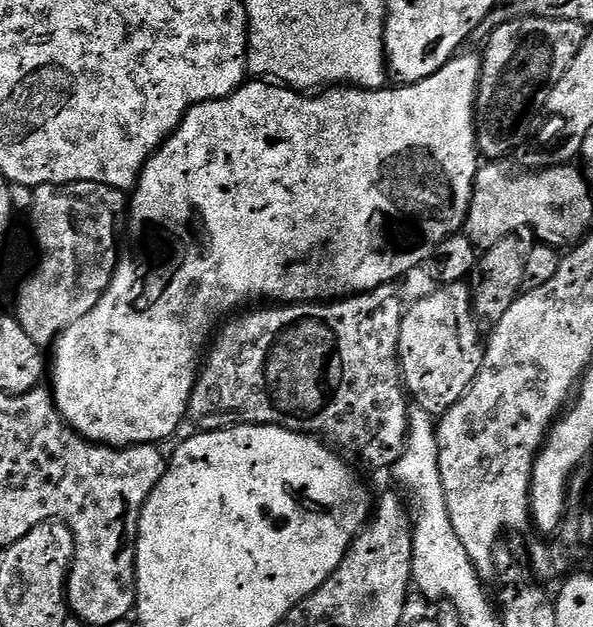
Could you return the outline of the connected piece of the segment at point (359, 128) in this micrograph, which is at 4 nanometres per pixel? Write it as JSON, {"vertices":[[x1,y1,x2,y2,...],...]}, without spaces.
{"vertices":[[458,54,454,56,452,60,448,60,435,74,431,74,431,78,423,78,423,82,415,82,414,84,386,86,384,88,333,86,328,90,322,91,320,94,302,94,300,91,288,86,282,86,277,82,266,82,261,78,253,78,242,84,240,88,234,90,227,98,208,100,202,104,196,104,193,108,189,108,185,117,181,119,179,127,161,143,160,148,153,153,153,157,145,163,145,169,142,170,141,176,137,180,137,186,132,189,131,199,127,204,127,236,129,232,130,252,129,257,127,257,126,260,124,257,123,260,123,268,126,268,129,272,124,272,124,270,114,272,111,282,103,294,103,298,99,298,99,302,91,311,87,314,83,314,83,318,79,318,79,322,75,322,64,334,57,337,55,341,55,347,52,349,52,351,54,350,53,360,51,356,51,380,53,376,51,391,53,393,53,402,56,404,57,411,60,412,61,417,64,418,80,436,84,436,90,444,103,444,111,448,131,448,135,444,160,445,162,443,160,440,165,440,168,436,175,435,177,427,181,424,181,420,183,424,183,421,186,419,189,410,191,390,197,381,199,361,202,359,203,349,210,343,211,337,218,327,217,320,222,319,221,321,224,321,230,314,236,313,238,311,236,308,239,307,240,304,245,304,248,300,265,300,261,302,276,302,281,306,286,304,332,302,338,298,356,296,359,292,369,292,373,288,384,288,392,285,394,282,397,282,393,280,399,279,400,276,407,275,416,264,418,267,418,265,422,263,422,253,424,253,426,249,434,244,443,242,447,237,454,235,454,233,458,231,468,208,468,200,472,195,473,183,477,177,477,169,479,167,479,136,475,131,475,105,477,102,477,83,480,77,480,55,464,56,464,54]]}

